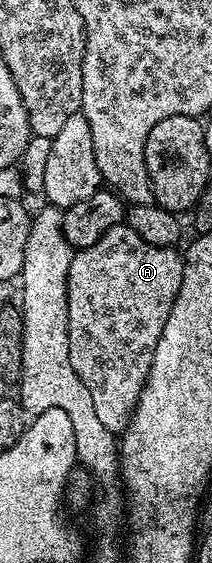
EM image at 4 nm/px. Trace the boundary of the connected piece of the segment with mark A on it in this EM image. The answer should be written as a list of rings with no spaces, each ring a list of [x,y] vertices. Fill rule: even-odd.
[[[128,223],[113,226],[95,242],[95,246],[74,251],[71,270],[67,274],[67,322],[69,323],[69,357],[75,374],[87,386],[99,422],[115,434],[124,432],[133,417],[139,394],[147,382],[155,346],[167,326],[171,306],[183,282],[185,261],[176,247],[160,248],[143,242]]]

